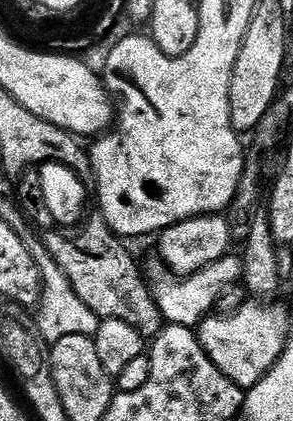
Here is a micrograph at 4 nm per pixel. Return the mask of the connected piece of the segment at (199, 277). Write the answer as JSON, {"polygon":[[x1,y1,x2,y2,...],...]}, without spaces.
{"polygon":[[228,254,197,270,188,276,177,276,167,269,167,265,158,258,152,258,146,265,142,265,141,271,147,288,151,291,153,302,157,302,157,310,161,310,164,321,167,324,176,324,195,330,201,321,216,311,216,304,225,294,225,290,236,287,243,278,243,261,238,255]]}

